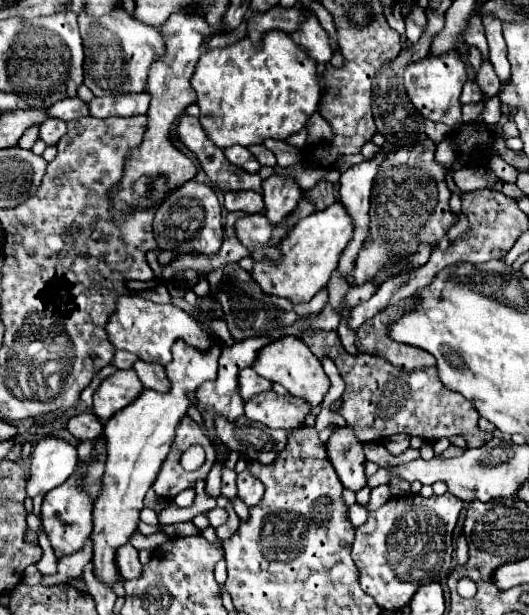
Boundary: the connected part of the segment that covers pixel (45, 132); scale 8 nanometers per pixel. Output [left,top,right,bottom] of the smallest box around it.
[39,118,65,146]

